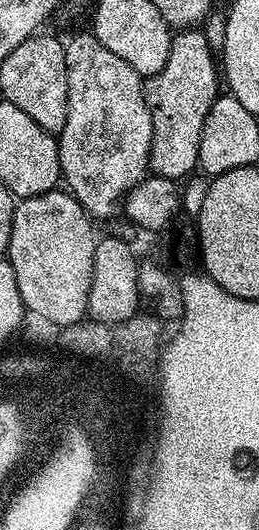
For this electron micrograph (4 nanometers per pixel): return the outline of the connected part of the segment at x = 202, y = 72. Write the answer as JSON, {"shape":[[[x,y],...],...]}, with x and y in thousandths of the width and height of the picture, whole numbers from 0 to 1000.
{"shape":[[[722,51],[676,60],[656,74],[649,119],[614,138],[560,147],[548,164],[564,200],[579,204],[595,234],[575,325],[614,334],[699,338],[695,334],[726,332],[745,319],[768,317],[764,294],[772,292],[772,262],[788,247],[788,225],[826,189],[849,181],[849,123],[834,113],[830,94],[826,100],[811,94],[807,74],[772,57],[776,53],[764,51]]]}

